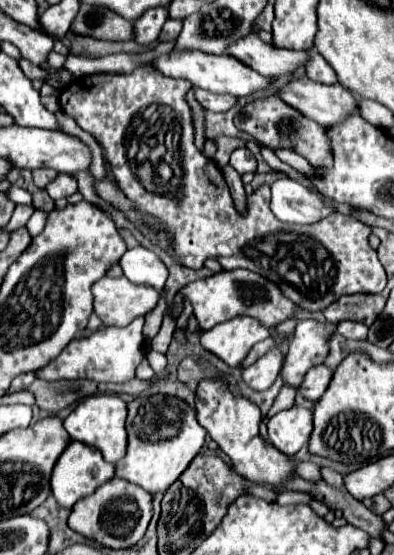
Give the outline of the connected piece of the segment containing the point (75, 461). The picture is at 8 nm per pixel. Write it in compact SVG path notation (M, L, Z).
M72 440L68 444L68 448L62 452L62 456L58 458L54 472L52 472L52 494L58 500L60 506L72 508L80 498L90 496L100 484L104 484L106 480L110 480L116 472L116 464L110 464L102 458L102 454L98 450L94 450L92 446L86 446L82 442Z

